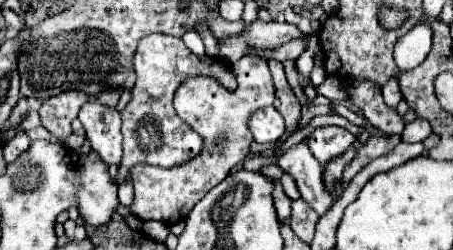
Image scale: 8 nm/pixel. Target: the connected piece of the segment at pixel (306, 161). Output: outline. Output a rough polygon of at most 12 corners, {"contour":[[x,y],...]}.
{"contour":[[305,143],[287,149],[279,167],[295,179],[319,217],[333,197],[323,167]]}

